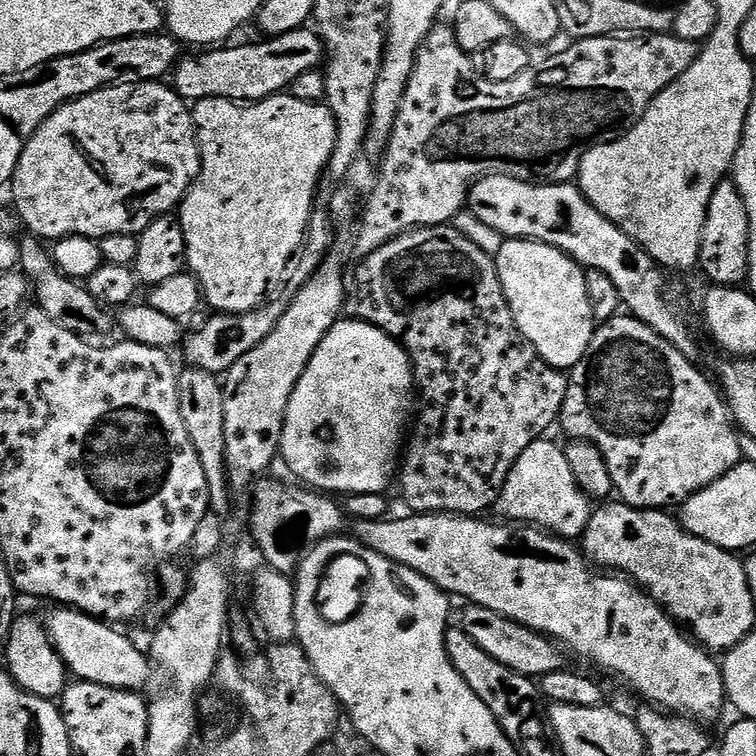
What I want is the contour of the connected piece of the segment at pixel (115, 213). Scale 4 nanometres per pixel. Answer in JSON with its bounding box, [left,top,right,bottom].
[10,82,200,242]

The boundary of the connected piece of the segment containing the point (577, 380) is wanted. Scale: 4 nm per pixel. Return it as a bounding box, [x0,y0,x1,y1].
[559,314,741,510]

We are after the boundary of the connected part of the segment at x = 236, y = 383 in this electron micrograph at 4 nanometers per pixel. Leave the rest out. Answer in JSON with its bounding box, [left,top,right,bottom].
[223,258,346,489]

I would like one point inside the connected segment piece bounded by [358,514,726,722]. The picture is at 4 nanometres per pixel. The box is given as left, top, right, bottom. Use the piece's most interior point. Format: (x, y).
(536, 578)

